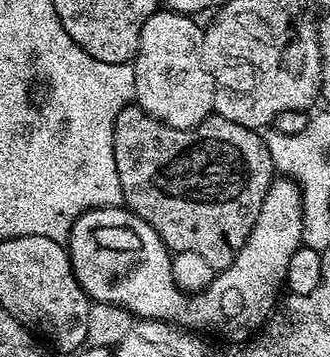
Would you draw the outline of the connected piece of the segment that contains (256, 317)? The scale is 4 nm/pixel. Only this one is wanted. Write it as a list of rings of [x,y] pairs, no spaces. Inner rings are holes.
[[[289,177],[274,178],[260,207],[260,217],[256,219],[256,225],[244,249],[240,249],[236,261],[232,261],[232,265],[228,265],[223,271],[217,272],[205,290],[191,295],[176,285],[172,273],[172,252],[164,245],[156,229],[152,229],[148,221],[144,221],[125,206],[94,207],[91,211],[84,212],[70,230],[68,250],[72,269],[93,302],[122,307],[139,320],[160,319],[163,323],[172,323],[191,333],[215,331],[226,339],[246,341],[255,333],[261,332],[266,320],[274,314],[280,302],[278,290],[283,290],[292,255],[298,247],[303,246],[304,229],[300,187]]]

